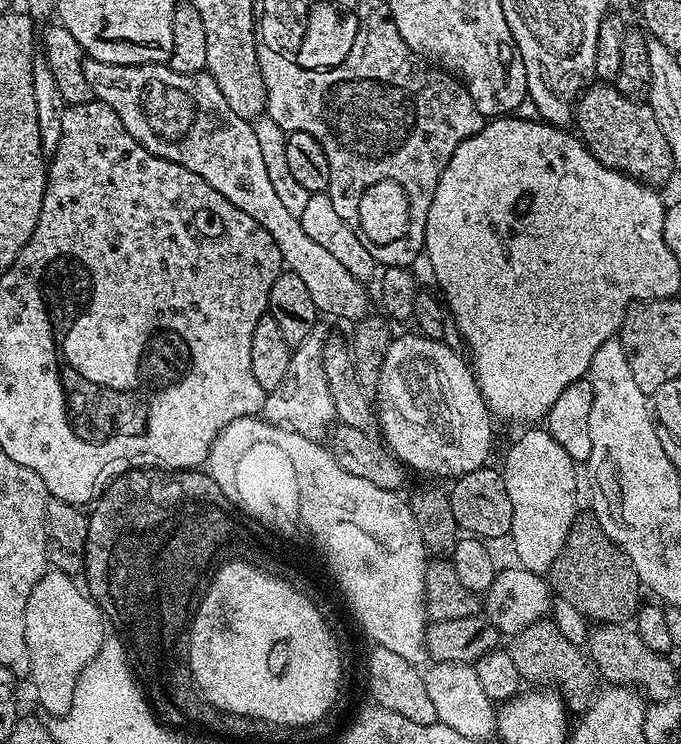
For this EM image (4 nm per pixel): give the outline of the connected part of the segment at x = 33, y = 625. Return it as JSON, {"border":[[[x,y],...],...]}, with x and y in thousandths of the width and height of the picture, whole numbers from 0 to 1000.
{"border":[[[72,766],[65,770],[65,776],[50,786],[44,793],[44,804],[38,809],[38,841],[35,851],[38,852],[38,868],[44,874],[44,915],[53,923],[53,941],[72,957],[73,961],[82,962],[81,965],[91,965],[103,954],[103,949],[109,944],[109,927],[117,915],[117,907],[128,901],[132,890],[141,887],[141,871],[147,863],[147,831],[144,827],[145,820],[137,816],[135,804],[115,786],[110,785],[112,780],[104,773],[84,766]]]}

